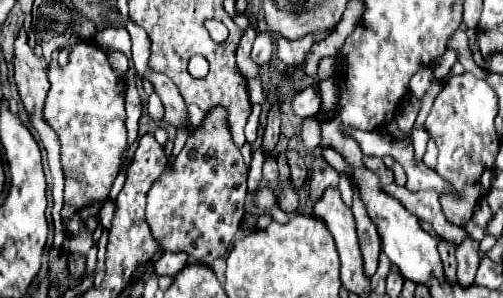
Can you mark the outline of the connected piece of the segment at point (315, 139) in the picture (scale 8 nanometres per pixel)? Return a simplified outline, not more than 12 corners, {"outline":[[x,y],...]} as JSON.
{"outline":[[315,117],[303,119],[301,137],[307,151],[321,143],[321,127]]}

